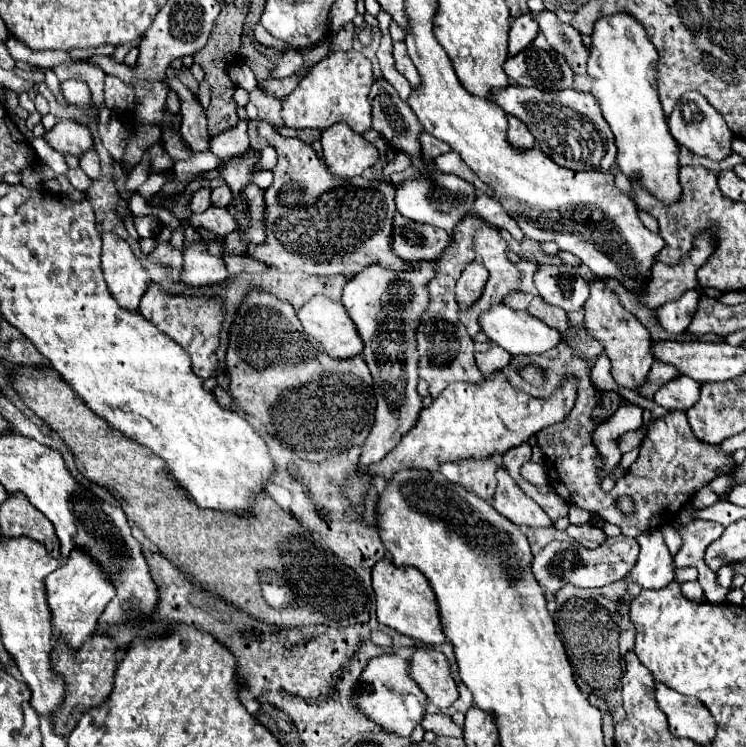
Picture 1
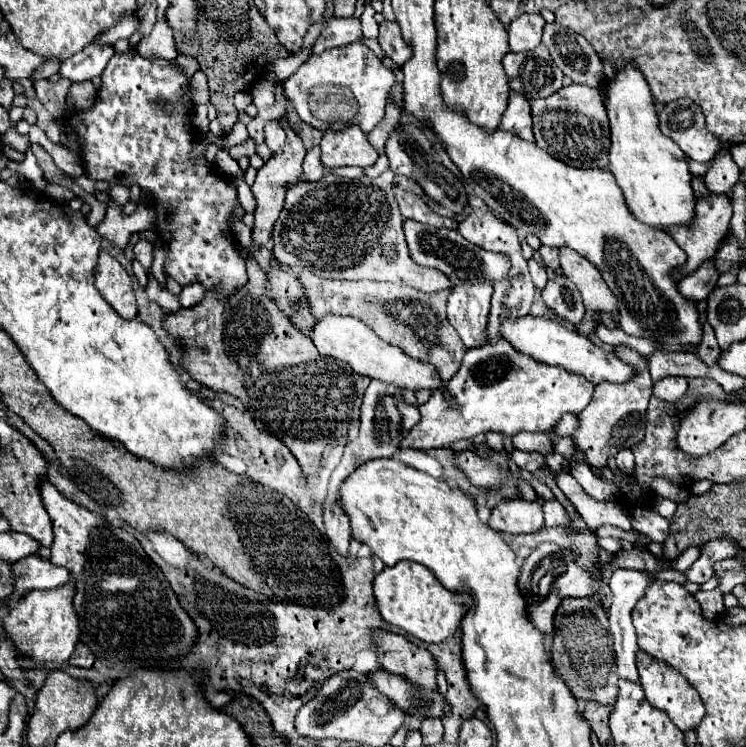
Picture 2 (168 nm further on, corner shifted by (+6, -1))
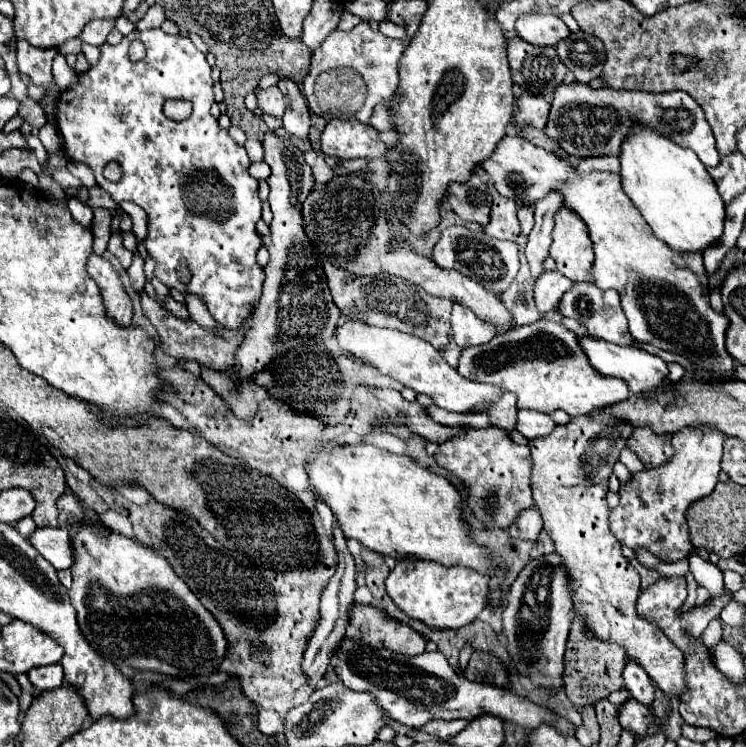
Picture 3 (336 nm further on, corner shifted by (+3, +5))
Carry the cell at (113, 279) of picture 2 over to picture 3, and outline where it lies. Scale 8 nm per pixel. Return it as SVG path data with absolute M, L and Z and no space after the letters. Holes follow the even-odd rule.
M92 254L88 260L88 274L100 286L108 316L122 326L130 326L130 320L134 314L132 300L126 294L122 280L120 280L120 274L114 270L114 266L106 258Z

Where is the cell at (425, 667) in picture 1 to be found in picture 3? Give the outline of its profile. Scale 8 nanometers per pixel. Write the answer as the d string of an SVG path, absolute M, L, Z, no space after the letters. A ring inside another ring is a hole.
M354 604L350 624L362 628L362 638L374 648L386 648L404 656L418 656L426 648L422 634L412 630L408 624L390 618L376 606L360 608Z

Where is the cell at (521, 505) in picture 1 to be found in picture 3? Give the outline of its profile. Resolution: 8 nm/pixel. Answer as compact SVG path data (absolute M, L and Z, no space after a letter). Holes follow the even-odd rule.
M532 506L532 508L526 508L524 512L520 512L520 516L516 518L516 524L512 524L512 528L508 528L508 534L512 538L536 540L540 530L542 530L540 512L536 512L536 506Z

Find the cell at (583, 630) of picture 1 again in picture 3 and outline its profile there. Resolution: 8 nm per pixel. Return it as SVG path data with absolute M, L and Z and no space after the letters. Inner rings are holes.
M576 616L572 620L568 646L564 654L564 692L576 706L592 706L600 698L622 688L622 668L626 662L626 652L612 640L596 640L594 632L584 624L584 618Z

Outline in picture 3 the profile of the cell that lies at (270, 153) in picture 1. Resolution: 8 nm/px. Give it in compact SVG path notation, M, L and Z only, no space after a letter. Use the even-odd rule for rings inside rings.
M246 140L246 144L244 144L244 148L246 148L246 152L248 152L248 156L250 156L250 160L252 162L260 162L262 160L262 156L264 156L264 150L262 150L262 144L258 142L258 140Z

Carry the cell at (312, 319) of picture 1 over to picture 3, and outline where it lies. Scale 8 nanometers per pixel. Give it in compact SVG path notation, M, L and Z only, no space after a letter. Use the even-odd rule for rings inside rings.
M348 320L346 324L336 328L336 340L338 346L348 352L350 356L358 358L360 362L374 366L378 372L392 376L400 384L432 396L434 404L450 410L450 412L468 412L476 406L488 406L490 422L492 426L504 428L506 432L514 430L516 426L516 396L510 392L500 392L500 388L490 384L478 384L472 380L464 380L454 368L448 366L448 362L440 356L440 352L424 342L422 338L416 338L412 334L404 334L398 330L388 328L376 328L364 324L364 320Z

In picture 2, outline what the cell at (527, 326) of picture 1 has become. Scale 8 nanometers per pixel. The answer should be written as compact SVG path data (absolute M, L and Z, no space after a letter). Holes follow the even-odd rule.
M525 316L525 318L519 318L519 320L509 320L501 328L501 334L503 334L505 340L513 342L513 346L517 350L521 350L521 352L545 362L545 364L559 364L569 372L585 376L593 384L597 384L601 380L627 382L635 374L635 368L625 364L617 354L605 352L603 348L593 344L589 338L579 336L575 330L569 330L561 322L555 322L547 316L543 316L543 318Z

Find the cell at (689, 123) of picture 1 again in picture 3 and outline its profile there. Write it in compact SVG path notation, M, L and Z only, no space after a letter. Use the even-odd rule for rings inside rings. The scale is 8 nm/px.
M572 82L556 88L550 116L546 124L548 138L556 140L558 146L574 158L598 158L598 156L618 156L620 142L628 134L628 126L632 120L644 120L652 124L658 132L670 136L676 144L686 146L696 152L700 162L710 168L718 166L718 152L714 146L712 130L704 118L702 108L688 96L686 92L666 92L666 94L650 94L650 92L630 92L630 90L612 90L600 88L594 90L588 84Z

